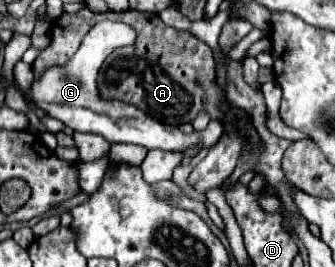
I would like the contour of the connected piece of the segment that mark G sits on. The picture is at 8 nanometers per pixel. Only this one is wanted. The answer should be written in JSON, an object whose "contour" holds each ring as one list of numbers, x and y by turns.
{"contour":[[99,22,95,24,89,34,83,38,79,50,65,66,53,66,47,68,41,80,35,80,31,90,27,92,27,98,33,100,41,110,45,110,49,116,65,122,67,128,77,132,93,132,103,136,107,142,115,144,141,144,149,150,165,150,165,152,187,152,191,148,195,150,211,150,221,134,223,124,211,120,209,126,203,132,183,134,175,126,167,126,161,122,155,122,153,118,147,118,141,110,135,110,135,106,123,106,121,102,103,102,97,96,97,68,101,66,101,60,105,60,115,48,121,48,123,44,131,44,133,36,127,32,129,26,121,22]]}

